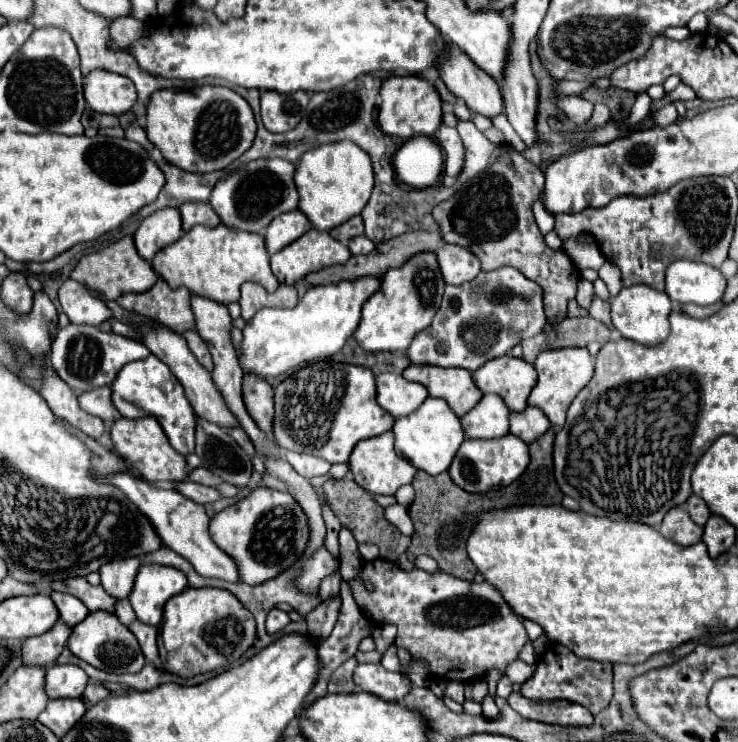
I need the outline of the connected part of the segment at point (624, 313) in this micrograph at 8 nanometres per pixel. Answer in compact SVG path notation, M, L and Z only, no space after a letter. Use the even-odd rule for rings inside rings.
M636 284L630 288L622 288L620 294L610 300L610 304L612 304L612 324L624 338L632 338L634 342L652 346L668 336L670 332L668 314L672 312L672 300L664 292L658 292L644 284Z

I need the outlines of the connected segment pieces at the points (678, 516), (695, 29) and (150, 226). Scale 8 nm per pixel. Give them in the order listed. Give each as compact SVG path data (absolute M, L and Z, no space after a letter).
M682 506L672 508L664 516L658 530L664 538L668 538L680 546L692 546L702 540L702 528L692 522L692 518L688 516L688 512Z
M702 12L696 14L694 20L688 22L688 28L690 28L692 34L700 34L700 32L704 32L706 26L708 26L708 18L706 18L706 14L702 14Z
M164 208L164 212L154 212L140 224L134 234L134 244L138 254L150 262L156 252L176 242L180 236L180 212L176 208Z

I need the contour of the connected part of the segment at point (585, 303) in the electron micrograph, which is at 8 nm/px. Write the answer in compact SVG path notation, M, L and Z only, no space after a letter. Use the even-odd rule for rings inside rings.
M582 278L582 280L578 282L576 302L578 302L582 308L588 308L590 302L592 302L592 298L594 298L594 286L592 286L592 282L588 282L588 280Z

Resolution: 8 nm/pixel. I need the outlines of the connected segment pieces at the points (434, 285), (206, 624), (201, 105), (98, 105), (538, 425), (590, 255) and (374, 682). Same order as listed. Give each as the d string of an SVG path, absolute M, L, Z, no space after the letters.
M416 254L400 268L392 268L382 278L382 288L362 306L362 320L354 332L356 342L366 352L406 352L418 332L430 326L444 294L444 282L436 256Z
M186 588L172 596L164 608L164 620L158 636L162 668L166 672L192 678L236 662L252 646L254 638L254 616L240 604L240 600L236 600L236 596L218 588Z
M196 86L190 90L166 88L150 96L146 134L168 162L202 174L222 170L240 158L252 146L256 122L246 100L226 86Z
M92 70L84 76L84 98L92 110L118 116L136 104L136 90L126 76Z
M528 406L524 412L510 414L510 434L518 436L526 444L532 444L536 438L548 432L548 428L548 418L544 416L544 412L540 412L540 408Z
M570 238L564 242L564 250L566 254L570 256L570 260L574 262L574 266L578 270L586 270L586 268L592 268L592 270L600 270L602 264L606 262L604 254L600 252L600 248L596 244L590 244L590 246L582 246L576 242L576 238Z
M358 664L354 682L360 690L392 702L400 702L412 690L412 682L404 674L390 672L382 664Z

